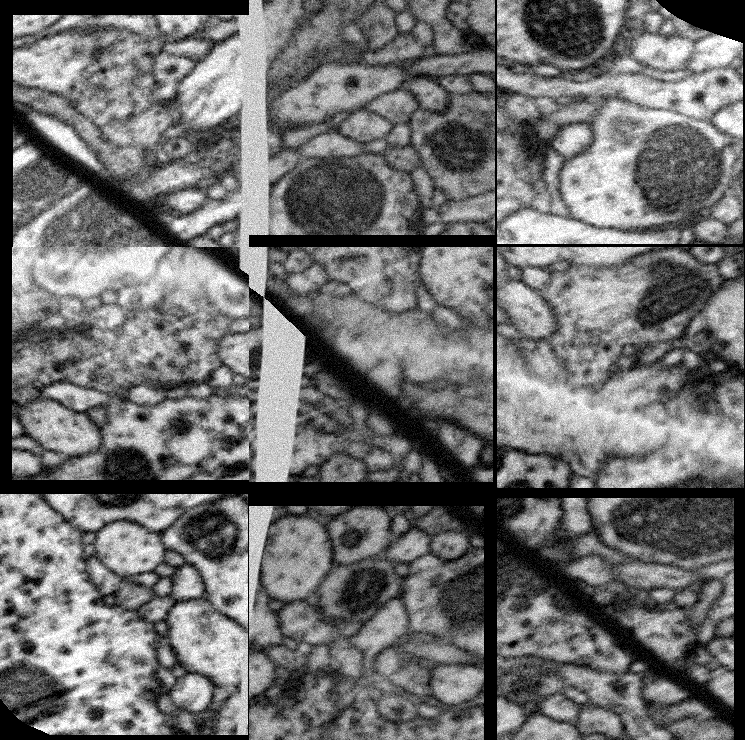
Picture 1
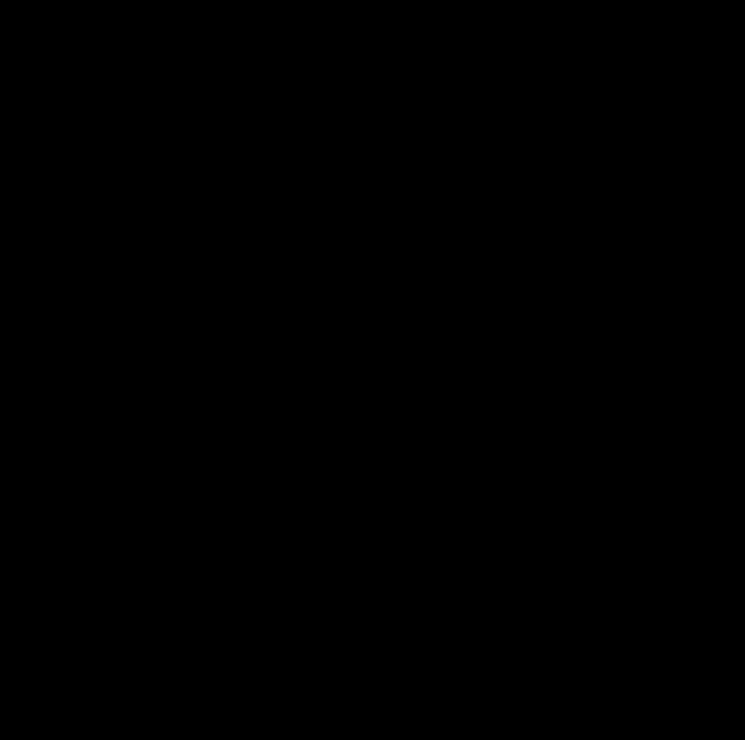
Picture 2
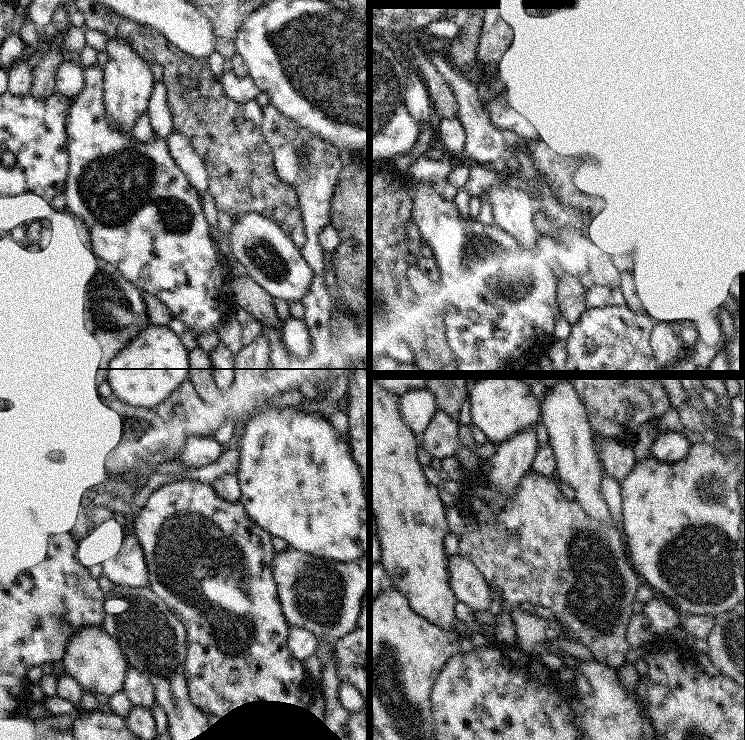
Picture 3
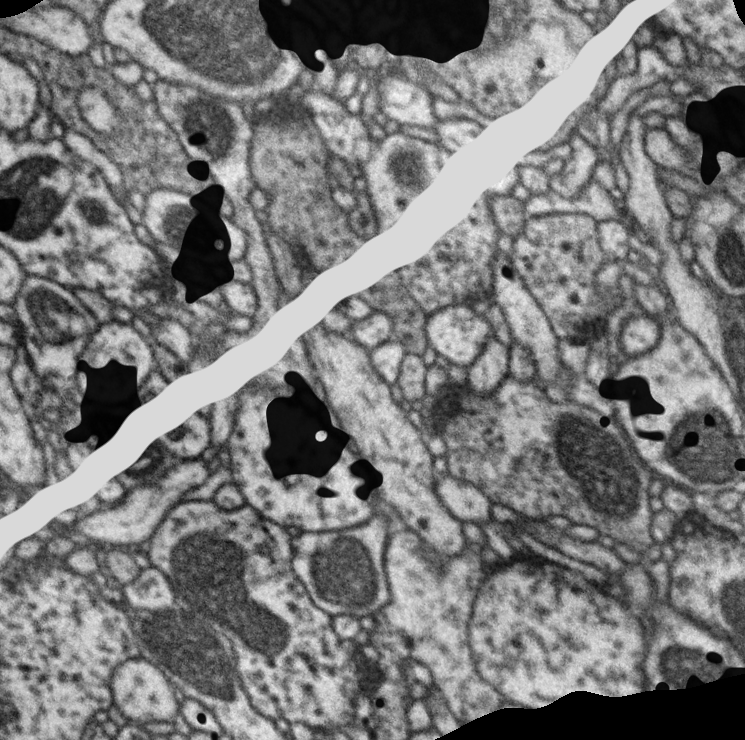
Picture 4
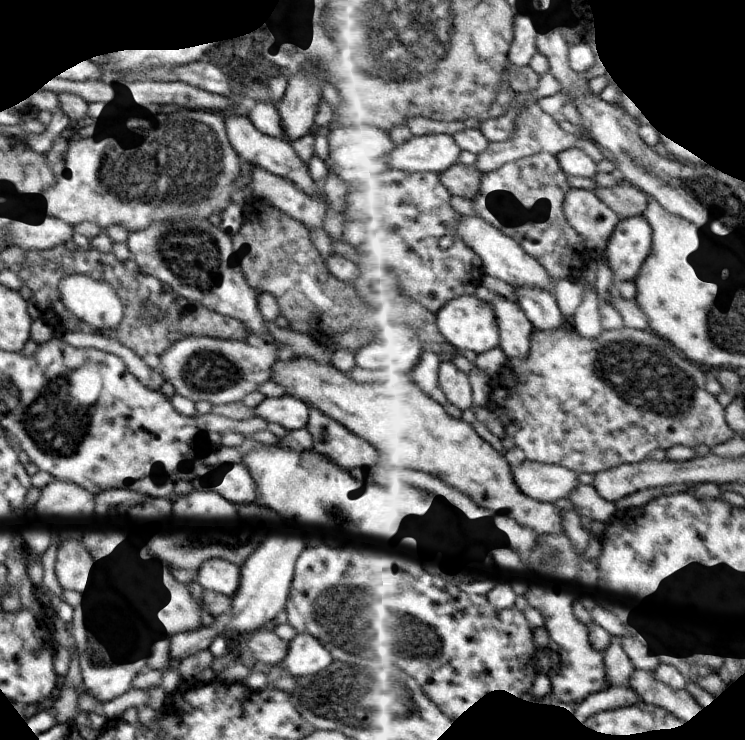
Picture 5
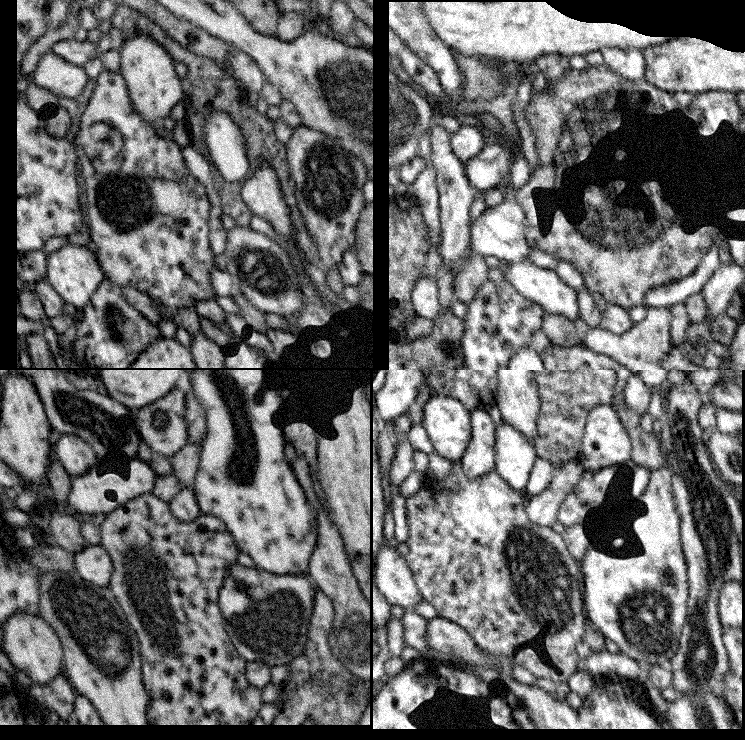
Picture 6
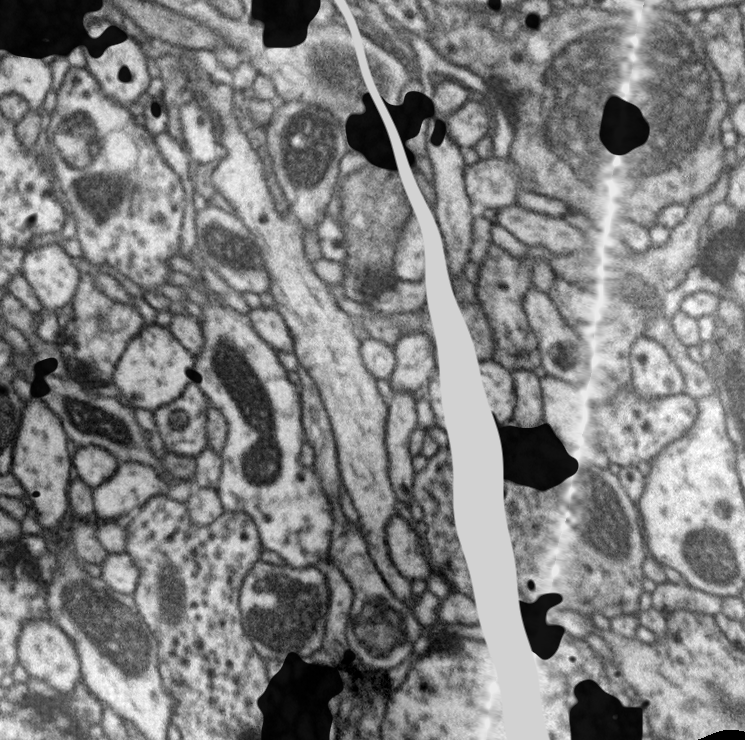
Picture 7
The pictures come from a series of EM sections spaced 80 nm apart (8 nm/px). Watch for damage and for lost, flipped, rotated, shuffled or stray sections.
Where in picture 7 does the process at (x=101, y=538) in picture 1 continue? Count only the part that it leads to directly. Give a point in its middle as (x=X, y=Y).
(x=55, y=279)

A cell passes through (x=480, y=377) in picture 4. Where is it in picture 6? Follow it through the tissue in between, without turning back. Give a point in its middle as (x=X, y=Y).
(x=479, y=458)

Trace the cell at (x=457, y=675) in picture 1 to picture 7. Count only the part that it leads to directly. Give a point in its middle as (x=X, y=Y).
(x=119, y=570)

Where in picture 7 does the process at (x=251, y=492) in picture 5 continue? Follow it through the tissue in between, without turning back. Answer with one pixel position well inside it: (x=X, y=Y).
(x=188, y=330)

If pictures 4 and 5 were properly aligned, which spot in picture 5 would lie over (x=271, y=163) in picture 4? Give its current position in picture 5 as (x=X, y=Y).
(x=263, y=267)

